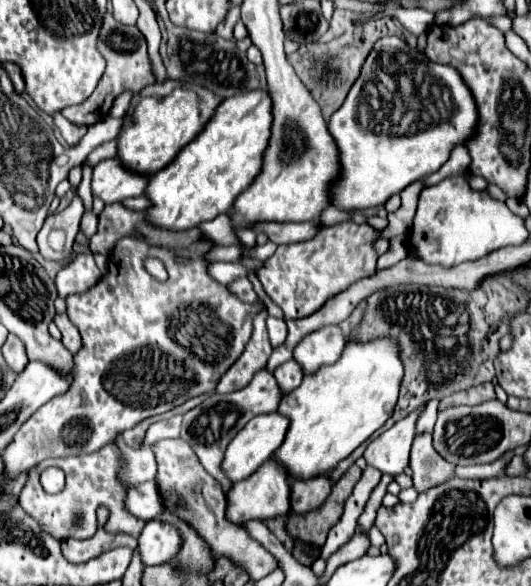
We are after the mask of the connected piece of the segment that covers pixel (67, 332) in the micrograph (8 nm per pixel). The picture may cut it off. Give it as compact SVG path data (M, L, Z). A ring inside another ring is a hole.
M58 314L56 318L54 318L54 322L56 322L56 326L58 326L58 330L62 332L62 344L72 352L72 354L76 354L78 350L80 350L80 332L78 332L78 328L70 322L70 318L66 316L66 314Z

